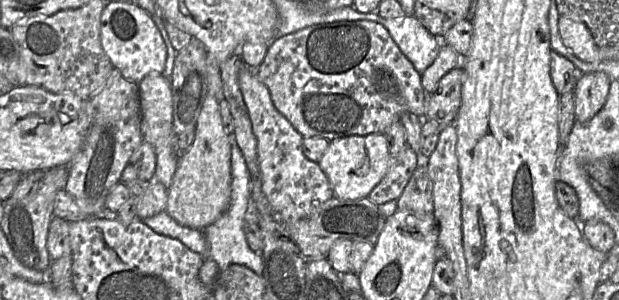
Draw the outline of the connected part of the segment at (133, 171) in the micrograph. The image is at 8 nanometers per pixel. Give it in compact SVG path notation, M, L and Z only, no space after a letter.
M142 141L134 150L122 171L120 182L150 181L154 176L155 166L155 148L151 144Z

